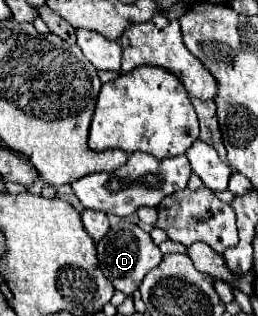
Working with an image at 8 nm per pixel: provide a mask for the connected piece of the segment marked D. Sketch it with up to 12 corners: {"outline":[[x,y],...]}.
{"outline":[[121,221],[97,243],[99,269],[131,295],[161,263],[149,233]]}

